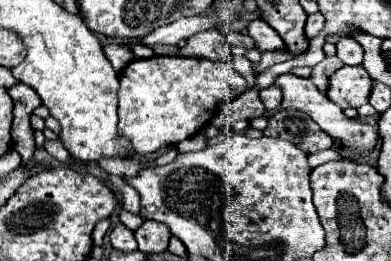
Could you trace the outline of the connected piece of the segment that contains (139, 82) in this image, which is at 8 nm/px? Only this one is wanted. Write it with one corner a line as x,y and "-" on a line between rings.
150,57
134,59
120,71
118,117
120,133
132,143
134,151
150,155
160,147
176,145
196,135
218,111
226,91
248,89
246,79
226,63
194,57

